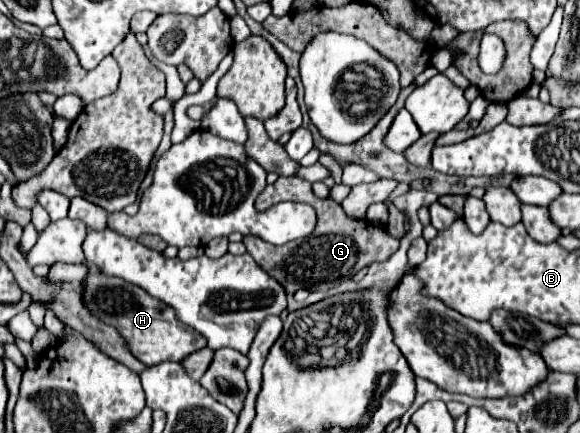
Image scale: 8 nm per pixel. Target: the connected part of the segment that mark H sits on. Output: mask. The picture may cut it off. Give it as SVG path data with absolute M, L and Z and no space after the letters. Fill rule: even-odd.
M103 273L87 275L83 279L83 303L91 315L99 317L103 323L115 327L125 339L129 351L147 365L157 365L163 361L181 361L197 349L207 345L205 337L191 331L191 327L179 323L173 309L167 309L165 303L151 297L141 287L127 283L119 277L109 277Z

